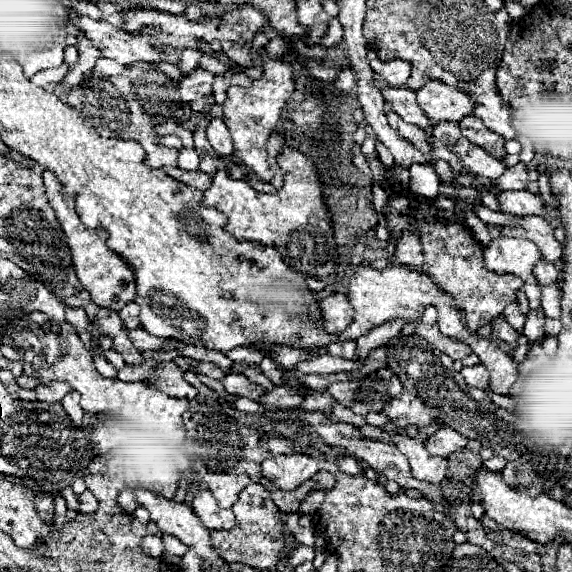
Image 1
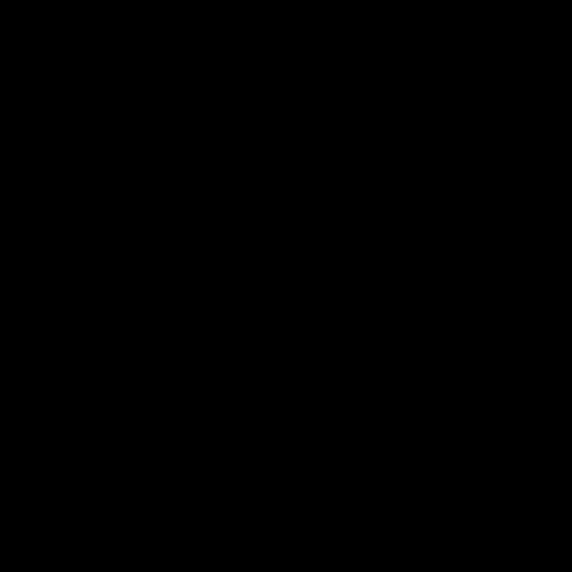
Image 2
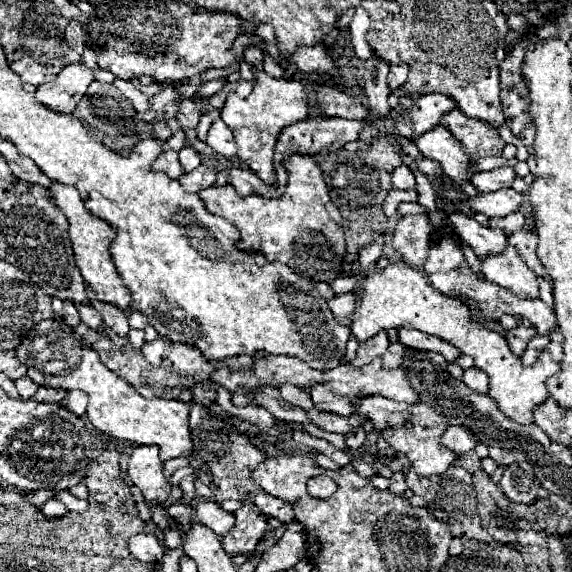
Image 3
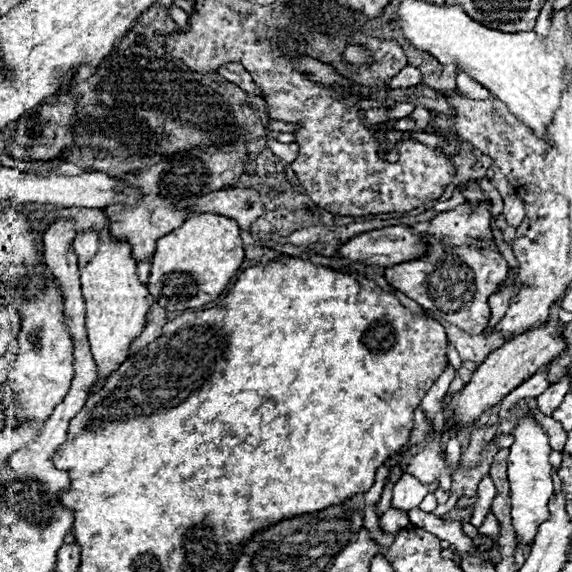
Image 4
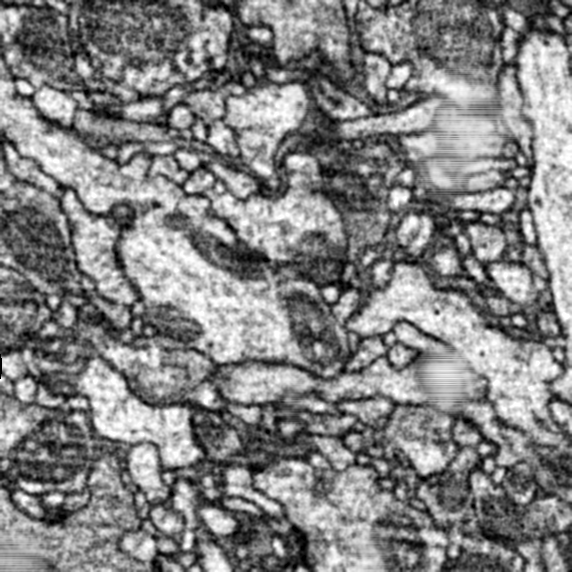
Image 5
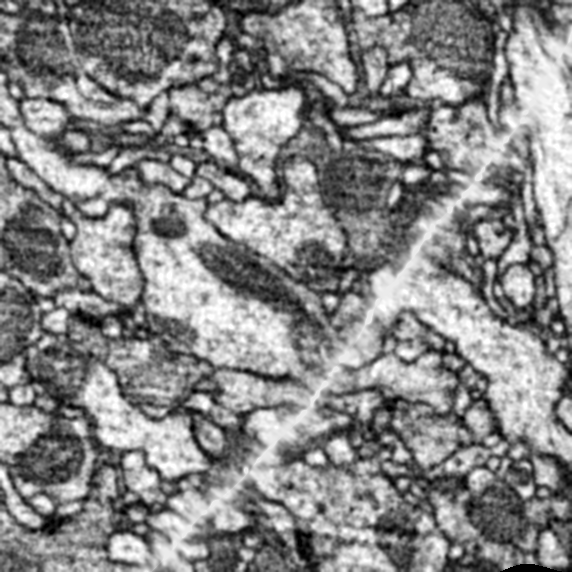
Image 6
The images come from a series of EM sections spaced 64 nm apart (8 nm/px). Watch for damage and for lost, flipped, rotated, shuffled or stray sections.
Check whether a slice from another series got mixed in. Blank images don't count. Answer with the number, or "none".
4

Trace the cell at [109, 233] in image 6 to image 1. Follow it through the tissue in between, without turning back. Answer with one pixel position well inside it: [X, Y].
[112, 284]

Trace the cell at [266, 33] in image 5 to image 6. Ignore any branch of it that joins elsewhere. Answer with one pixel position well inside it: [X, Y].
[247, 42]

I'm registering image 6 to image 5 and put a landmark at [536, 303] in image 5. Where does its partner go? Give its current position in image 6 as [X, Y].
[539, 298]

